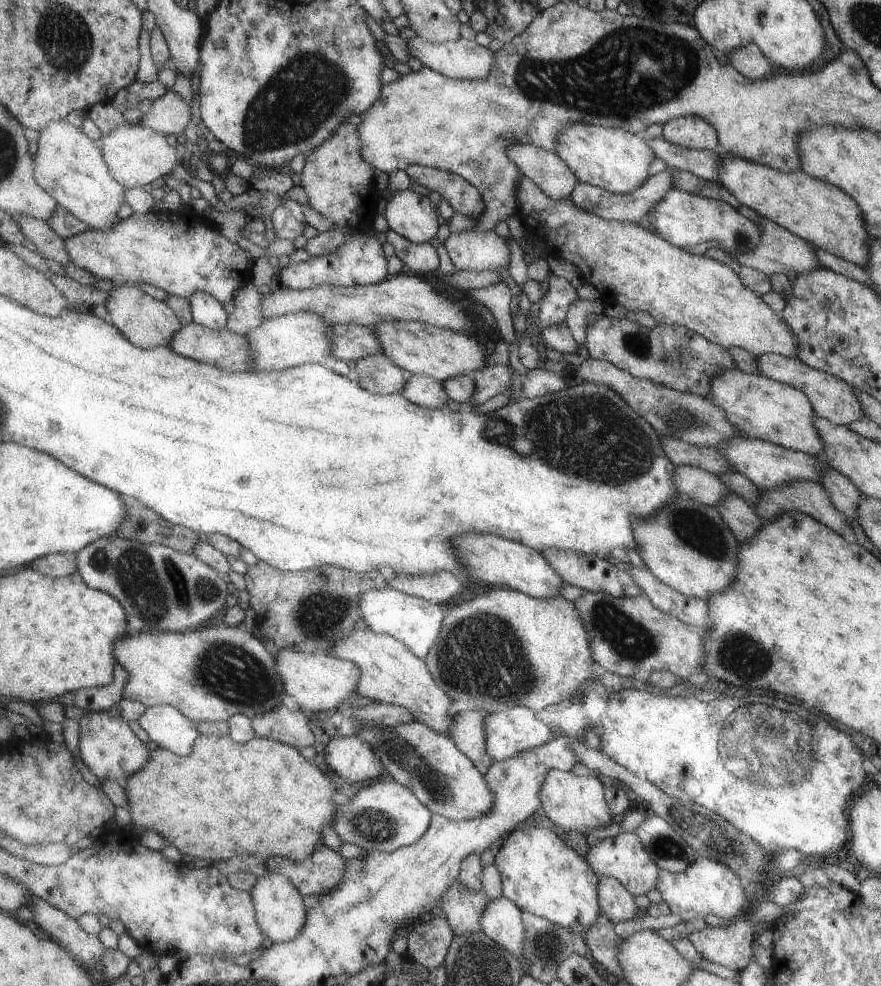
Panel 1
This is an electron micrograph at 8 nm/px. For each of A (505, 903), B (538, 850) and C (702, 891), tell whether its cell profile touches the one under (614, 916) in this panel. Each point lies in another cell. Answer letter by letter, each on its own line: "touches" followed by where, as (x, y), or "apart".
A: apart
B: touches (597, 897)
C: apart

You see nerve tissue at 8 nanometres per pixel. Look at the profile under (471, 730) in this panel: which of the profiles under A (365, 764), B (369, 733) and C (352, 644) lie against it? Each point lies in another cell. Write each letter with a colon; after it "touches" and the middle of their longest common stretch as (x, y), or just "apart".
A: apart
B: touches (468, 755)
C: touches (452, 725)

